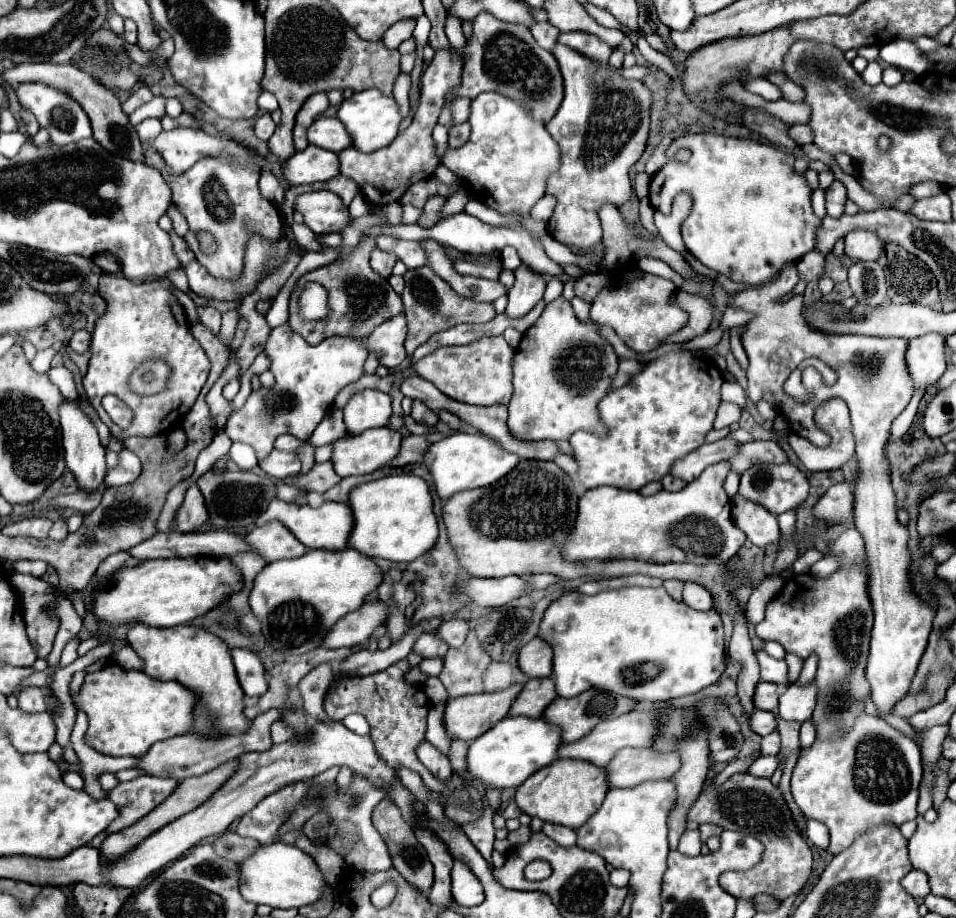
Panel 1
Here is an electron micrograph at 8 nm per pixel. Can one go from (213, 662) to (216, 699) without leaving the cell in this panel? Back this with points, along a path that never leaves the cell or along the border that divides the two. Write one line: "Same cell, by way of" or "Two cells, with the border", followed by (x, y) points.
Same cell, by way of (208, 680)

